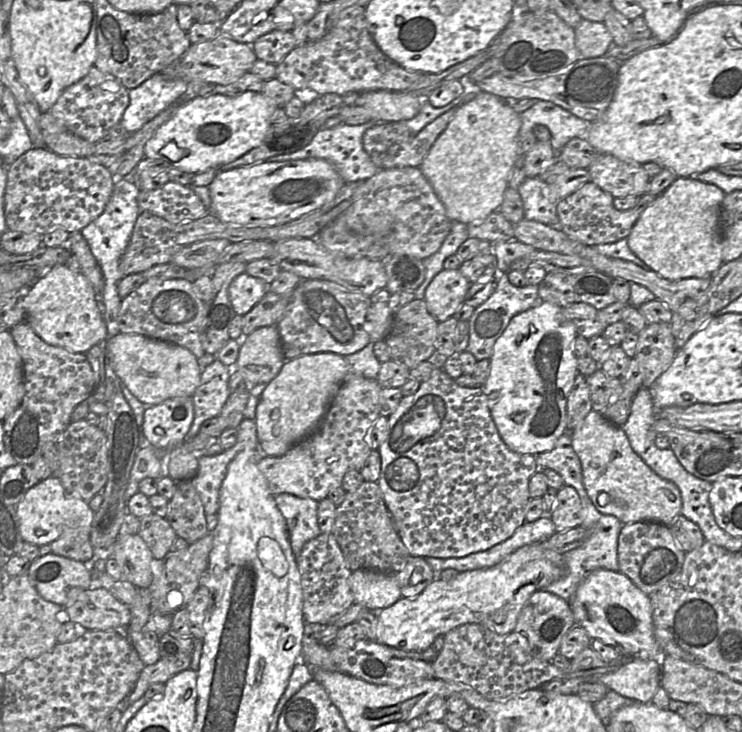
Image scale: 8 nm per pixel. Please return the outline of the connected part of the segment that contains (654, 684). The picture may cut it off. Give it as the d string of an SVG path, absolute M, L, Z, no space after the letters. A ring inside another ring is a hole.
M626 659L616 671L599 677L609 690L640 703L652 703L660 687L660 659Z

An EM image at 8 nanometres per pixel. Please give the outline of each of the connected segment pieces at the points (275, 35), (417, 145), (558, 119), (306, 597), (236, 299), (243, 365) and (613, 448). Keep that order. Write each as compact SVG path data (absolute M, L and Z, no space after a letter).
M273 30L249 45L257 59L278 65L294 49L296 42L290 31Z
M476 92L465 93L459 106L440 115L418 133L413 133L403 122L382 122L367 129L363 135L363 147L372 162L380 169L420 167L434 142L455 116L458 108L473 99Z
M538 100L533 106L520 114L522 124L519 130L519 156L520 156L520 141L533 130L536 125L546 126L550 133L550 142L554 150L559 151L562 149L572 138L584 136L590 127L590 122L581 119L564 108L549 102Z
M320 533L308 541L295 559L301 577L305 622L327 625L355 602L349 586L352 571L346 566L343 553L332 533Z
M245 272L234 278L228 295L235 313L241 316L247 314L269 292L268 285Z
M267 326L255 330L245 338L233 368L236 368L241 373L245 382L250 386L268 384L280 372L285 361L277 327Z
M592 410L575 429L568 431L572 447L580 459L582 478L587 495L595 508L603 515L616 517L622 524L657 522L669 527L681 515L682 499L678 487L658 476L632 450L621 427L609 422L601 413Z

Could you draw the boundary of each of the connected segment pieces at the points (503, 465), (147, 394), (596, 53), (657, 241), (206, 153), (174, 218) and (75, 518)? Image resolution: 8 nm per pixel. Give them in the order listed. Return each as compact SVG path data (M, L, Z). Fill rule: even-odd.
M442 363L415 394L402 397L388 417L386 438L377 451L381 457L377 484L410 556L465 557L506 541L526 522L529 481L538 470L535 455L511 451L498 433L483 387L459 386L443 370Z
M118 333L106 340L106 348L111 353L114 369L130 392L146 406L154 406L167 399L180 396L193 396L201 382L202 368L198 358L187 348L145 337L140 334Z
M582 19L574 32L581 59L604 56L613 45L612 36L603 22Z
M694 177L675 181L640 214L627 236L630 250L652 271L669 280L712 276L723 263L720 212L725 193Z
M246 91L238 95L208 94L198 96L188 103L179 105L177 112L163 123L145 145L145 157L164 160L171 167L198 174L210 168L230 163L258 147L272 127L271 117L278 105L262 92Z
M168 182L158 189L141 191L138 196L138 205L140 212L149 212L172 223L185 223L208 214L202 200L190 186L173 182Z
M50 476L31 487L16 505L23 541L38 547L52 542L72 530L90 531L95 512L88 502L71 495L56 476Z

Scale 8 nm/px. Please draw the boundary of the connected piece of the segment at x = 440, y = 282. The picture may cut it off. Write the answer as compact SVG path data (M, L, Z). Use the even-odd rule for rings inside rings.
M443 269L425 292L424 300L429 313L439 323L453 317L464 303L470 285L459 269Z

